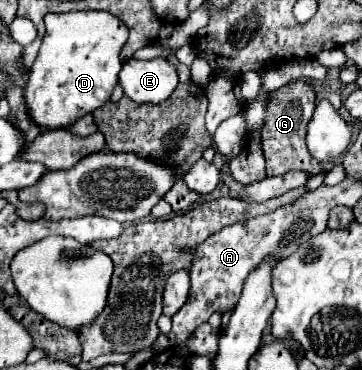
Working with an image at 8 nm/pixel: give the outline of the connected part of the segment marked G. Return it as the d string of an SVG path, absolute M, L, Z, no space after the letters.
M306 81L286 83L278 91L270 93L262 127L262 151L266 157L268 177L282 175L292 169L306 171L306 165L320 165L304 145L296 147L296 143L304 143L306 125L312 119L312 113L314 113L314 89Z

